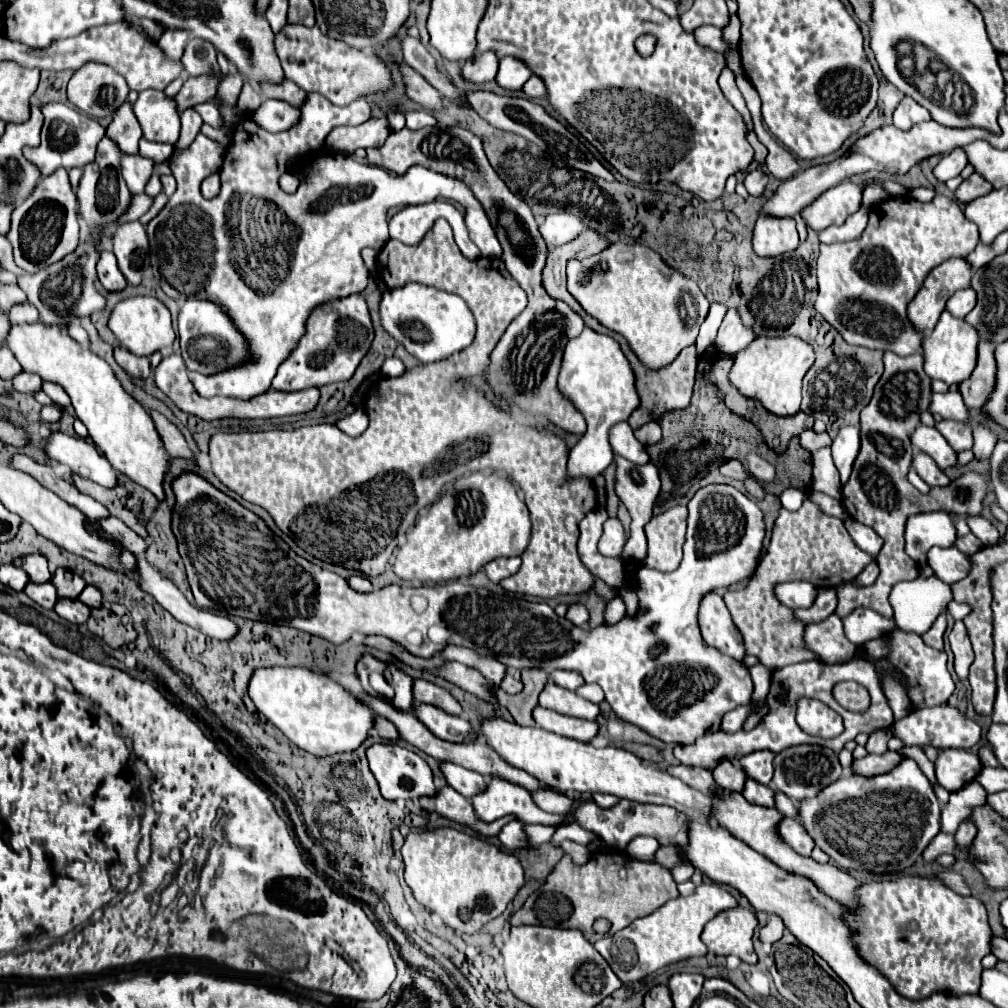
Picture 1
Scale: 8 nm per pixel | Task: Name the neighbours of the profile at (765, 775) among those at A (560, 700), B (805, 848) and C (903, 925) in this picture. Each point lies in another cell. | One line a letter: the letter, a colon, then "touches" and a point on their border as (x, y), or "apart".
A: apart
B: apart
C: apart

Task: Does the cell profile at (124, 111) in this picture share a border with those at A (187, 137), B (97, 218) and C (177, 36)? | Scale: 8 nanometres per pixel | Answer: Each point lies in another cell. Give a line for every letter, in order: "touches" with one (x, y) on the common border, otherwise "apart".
A: apart
B: touches (115, 142)
C: apart

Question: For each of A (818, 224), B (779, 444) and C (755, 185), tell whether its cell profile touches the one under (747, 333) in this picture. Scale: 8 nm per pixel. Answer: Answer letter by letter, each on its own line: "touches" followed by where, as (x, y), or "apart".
A: apart
B: touches (726, 354)
C: apart

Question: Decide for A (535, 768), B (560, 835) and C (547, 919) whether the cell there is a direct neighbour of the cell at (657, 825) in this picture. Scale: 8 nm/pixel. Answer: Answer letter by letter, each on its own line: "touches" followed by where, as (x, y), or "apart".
A: touches (658, 803)
B: touches (588, 830)
C: touches (617, 850)

